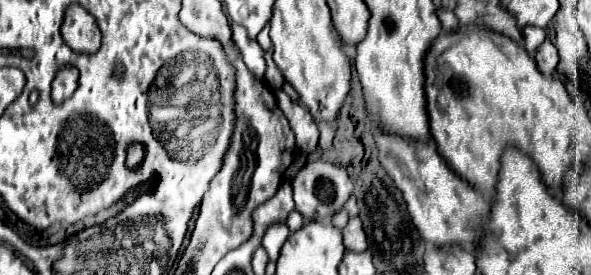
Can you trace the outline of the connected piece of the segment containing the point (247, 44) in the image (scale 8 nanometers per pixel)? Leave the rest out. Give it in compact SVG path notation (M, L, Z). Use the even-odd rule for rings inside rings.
M231 23L233 29L233 41L237 43L237 47L241 49L241 55L247 63L247 67L253 71L253 75L257 75L259 79L263 79L265 75L265 59L263 59L263 49L259 47L257 41L249 39L247 31L241 25Z

